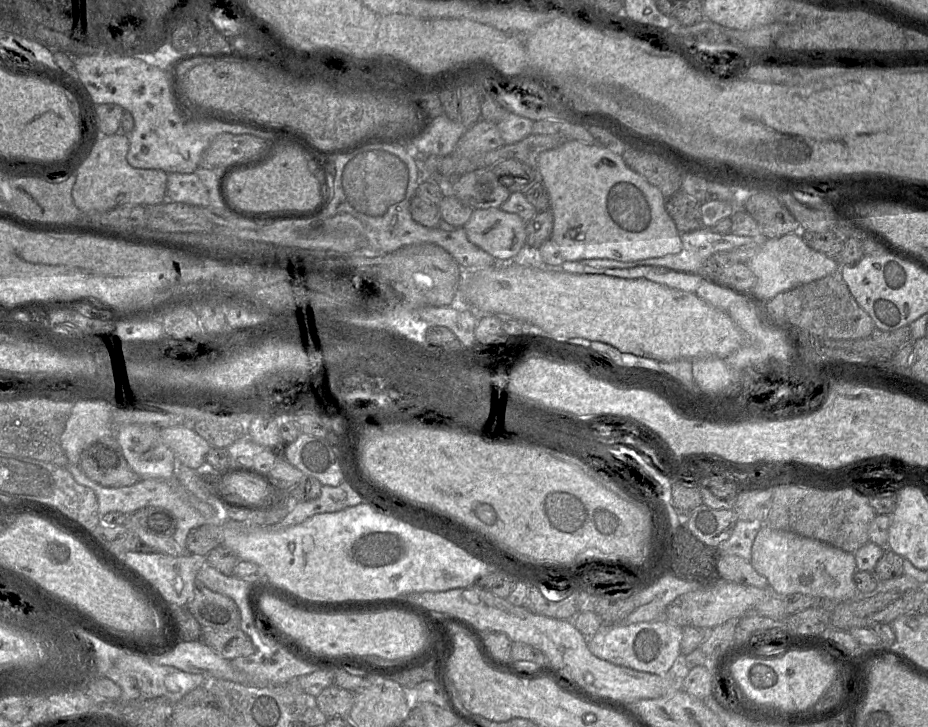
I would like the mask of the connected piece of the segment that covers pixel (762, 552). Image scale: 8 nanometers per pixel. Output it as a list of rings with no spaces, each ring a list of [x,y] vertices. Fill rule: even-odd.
[[[764,525],[752,544],[750,563],[767,579],[770,590],[777,596],[801,593],[838,601],[860,596],[853,579],[858,570],[854,553],[795,532]]]

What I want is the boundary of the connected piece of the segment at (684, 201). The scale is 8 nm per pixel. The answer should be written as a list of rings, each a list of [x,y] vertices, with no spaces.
[[[679,189],[670,198],[665,199],[665,209],[681,233],[702,229],[703,223],[700,212],[701,202]]]

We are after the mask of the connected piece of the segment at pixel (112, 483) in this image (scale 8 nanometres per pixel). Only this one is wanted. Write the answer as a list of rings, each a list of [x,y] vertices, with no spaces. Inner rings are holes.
[[[115,434],[104,436],[87,447],[80,455],[78,467],[91,481],[103,487],[126,487],[141,480],[124,458]]]

